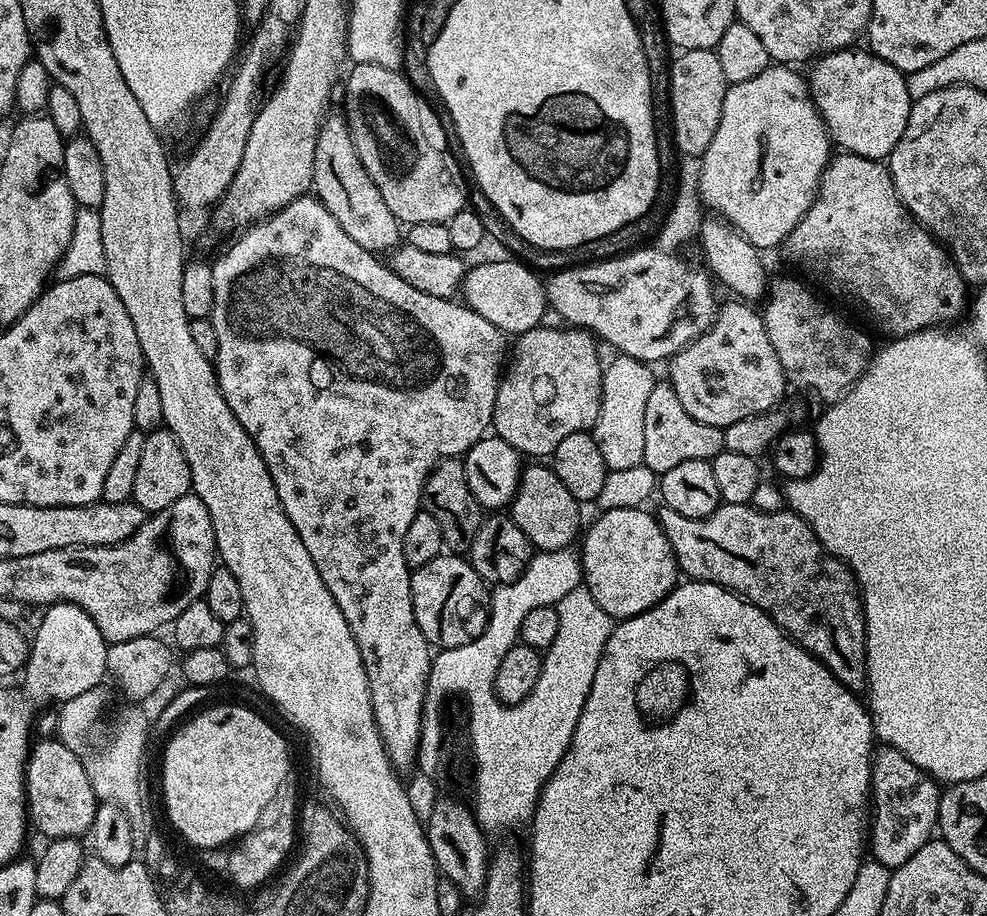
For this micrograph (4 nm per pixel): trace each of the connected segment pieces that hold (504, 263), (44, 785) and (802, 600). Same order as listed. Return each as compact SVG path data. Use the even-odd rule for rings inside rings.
M507 259L488 260L485 264L474 265L473 268L471 265L464 273L463 303L482 314L486 322L505 334L519 334L528 332L531 328L539 328L543 321L540 319L548 308L545 281L539 280L536 277L539 275L519 259Z
M40 738L31 745L28 753L28 765L24 768L24 798L28 805L28 818L33 829L44 835L48 840L62 838L84 838L91 833L97 799L94 786L90 786L88 769L81 753L70 750L58 738Z
M721 503L706 518L695 520L678 514L678 510L661 507L660 528L676 555L676 567L689 581L717 584L729 588L743 600L758 606L769 618L784 629L811 656L817 656L847 688L860 690L868 678L866 646L864 645L864 603L856 586L856 575L832 556L818 542L814 530L797 512L783 510L763 512L747 504Z

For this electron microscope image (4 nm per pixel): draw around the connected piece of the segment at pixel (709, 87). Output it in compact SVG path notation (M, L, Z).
M711 48L681 51L670 64L670 135L677 153L699 158L718 130L718 118L722 116L722 98L726 98L729 83L722 74L722 62Z

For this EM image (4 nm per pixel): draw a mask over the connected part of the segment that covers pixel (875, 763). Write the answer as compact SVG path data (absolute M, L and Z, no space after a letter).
M887 746L875 749L872 757L872 791L870 793L870 856L889 870L902 866L909 858L914 858L922 846L933 839L938 828L940 818L940 793L941 785L933 780L906 754Z

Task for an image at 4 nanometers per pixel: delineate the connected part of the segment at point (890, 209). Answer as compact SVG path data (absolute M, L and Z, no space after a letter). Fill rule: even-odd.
M852 152L836 154L829 159L814 202L782 248L798 267L808 268L809 274L821 280L830 291L853 300L888 338L909 336L923 328L951 325L959 321L956 319L963 312L965 315L969 303L965 278L948 255L948 249L910 215L898 198L887 167L879 160L855 156Z

